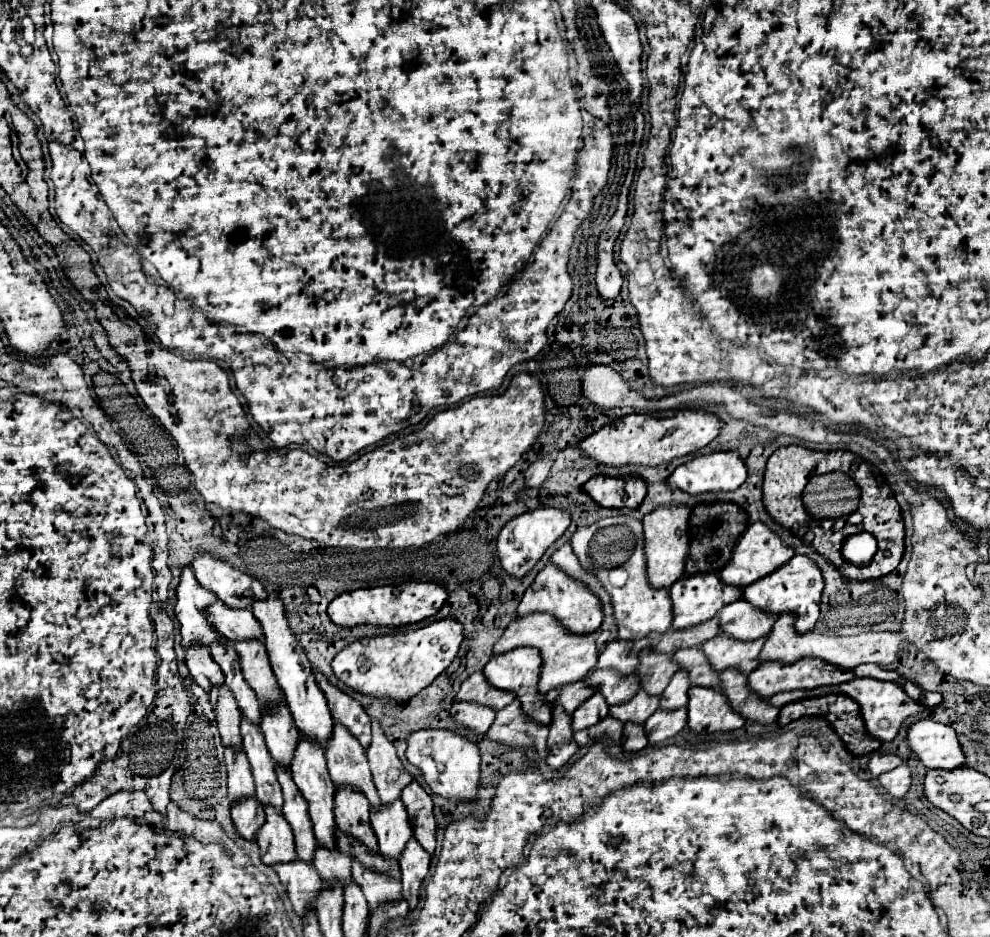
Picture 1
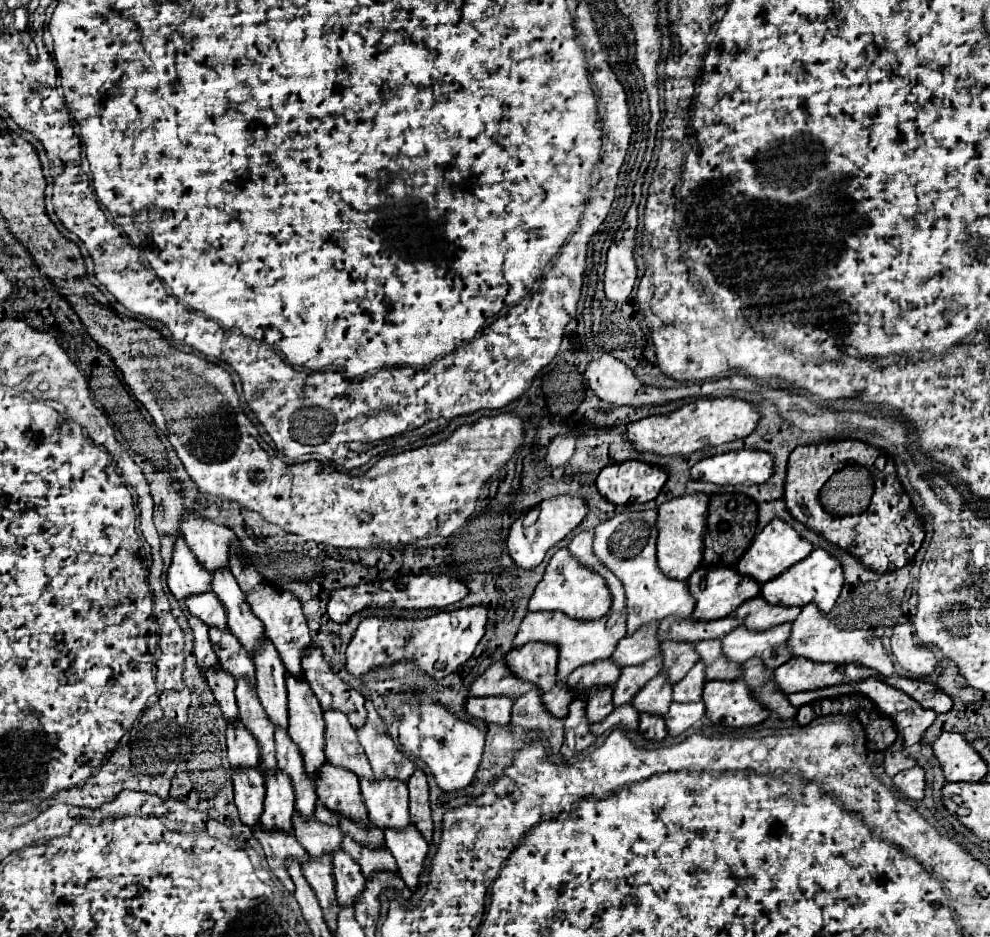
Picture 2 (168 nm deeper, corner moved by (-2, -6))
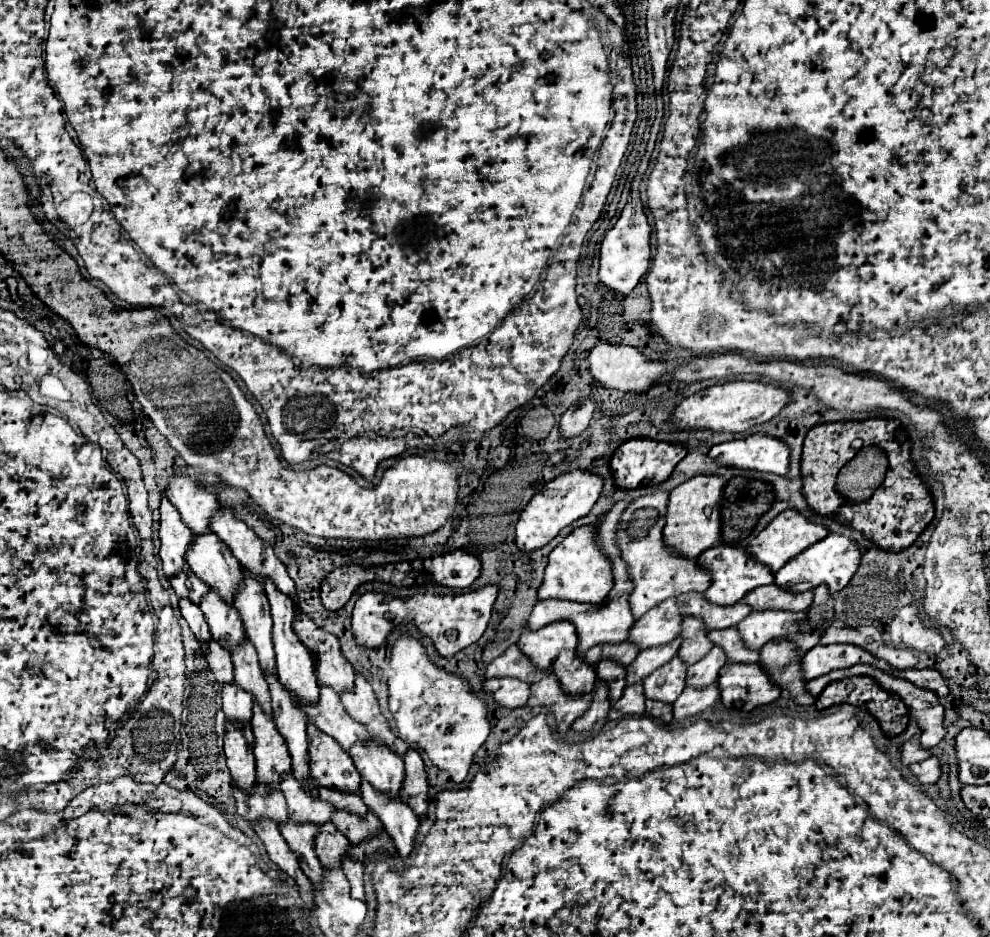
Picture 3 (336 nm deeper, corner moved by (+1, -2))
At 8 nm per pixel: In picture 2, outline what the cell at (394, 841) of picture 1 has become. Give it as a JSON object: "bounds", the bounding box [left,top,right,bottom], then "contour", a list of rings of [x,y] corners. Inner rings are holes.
{"bounds":[361,780,409,830],"contour":[[[361,780],[361,794],[369,822],[379,830],[403,830],[409,822],[407,784],[397,780]]]}

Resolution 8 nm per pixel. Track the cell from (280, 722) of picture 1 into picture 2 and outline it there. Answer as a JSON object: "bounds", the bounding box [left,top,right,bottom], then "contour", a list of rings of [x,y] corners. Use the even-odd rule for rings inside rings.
{"bounds":[255,642,289,730],"contour":[[[267,642],[265,652],[257,656],[255,668],[257,668],[257,696],[261,706],[265,708],[269,720],[287,730],[289,726],[289,710],[287,710],[287,688],[285,688],[285,666],[281,664],[281,658],[277,652],[273,652],[273,646]]]}

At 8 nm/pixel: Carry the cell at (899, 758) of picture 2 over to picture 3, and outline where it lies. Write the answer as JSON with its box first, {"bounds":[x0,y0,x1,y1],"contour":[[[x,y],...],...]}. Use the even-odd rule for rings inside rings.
{"bounds":[902,734,932,766],"contour":[[[916,734],[914,738],[910,738],[910,740],[914,740],[914,742],[904,742],[904,746],[902,746],[902,762],[904,762],[906,766],[910,766],[910,764],[914,764],[914,762],[922,762],[922,760],[926,760],[926,758],[932,756],[930,750],[926,750],[926,748],[920,746],[918,736],[920,736],[920,734]]]}

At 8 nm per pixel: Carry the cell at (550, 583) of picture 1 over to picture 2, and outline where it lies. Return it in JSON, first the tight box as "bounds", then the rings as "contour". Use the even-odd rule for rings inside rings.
{"bounds":[529,548,611,620],"contour":[[[565,548],[557,550],[551,562],[545,568],[543,580],[537,584],[531,600],[529,610],[559,610],[575,620],[597,620],[609,612],[611,596],[605,580],[595,574],[593,570],[579,564]]]}

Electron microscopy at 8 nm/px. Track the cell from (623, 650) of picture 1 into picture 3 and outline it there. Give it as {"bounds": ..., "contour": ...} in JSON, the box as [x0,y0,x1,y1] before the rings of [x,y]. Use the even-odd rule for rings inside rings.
{"bounds":[628,598,684,648],"contour":[[[676,598],[664,600],[662,604],[658,604],[658,608],[652,608],[634,624],[628,640],[638,644],[640,648],[672,642],[676,636],[680,636],[682,620],[684,616],[678,610]]]}

